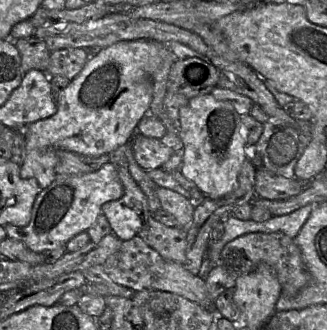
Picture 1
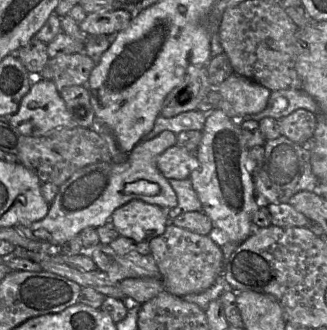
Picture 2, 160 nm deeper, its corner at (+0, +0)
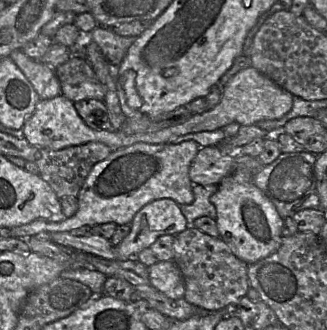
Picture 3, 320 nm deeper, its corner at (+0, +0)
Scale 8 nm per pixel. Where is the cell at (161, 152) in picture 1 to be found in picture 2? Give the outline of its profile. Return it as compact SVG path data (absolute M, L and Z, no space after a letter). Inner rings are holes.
M176 145L166 149L157 158L157 167L166 179L188 179L196 166L196 154Z

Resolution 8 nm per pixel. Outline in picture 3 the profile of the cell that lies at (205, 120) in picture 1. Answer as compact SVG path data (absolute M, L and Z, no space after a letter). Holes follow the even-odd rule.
M238 168L218 184L217 191L210 199L216 209L215 222L219 237L246 264L255 263L275 253L283 237L283 219L262 191L250 182L251 178L251 173L245 168Z

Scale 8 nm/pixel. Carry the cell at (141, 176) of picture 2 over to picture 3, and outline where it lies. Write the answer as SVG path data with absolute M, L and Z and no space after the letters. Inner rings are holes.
M185 140L178 144L150 144L134 143L130 146L113 150L105 159L96 163L87 176L77 197L77 212L62 221L37 219L28 224L10 229L13 238L30 238L37 234L50 234L55 232L70 232L83 226L102 225L115 223L118 226L129 225L135 214L146 204L159 199L172 199L178 205L191 204L194 199L192 192L193 183L189 178L189 168L200 146L193 140Z

